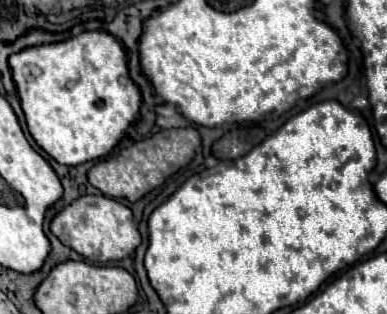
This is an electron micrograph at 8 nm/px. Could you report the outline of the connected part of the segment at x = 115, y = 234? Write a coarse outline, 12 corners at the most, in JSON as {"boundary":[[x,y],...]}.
{"boundary":[[81,196],[51,232],[93,264],[141,244],[131,208]]}

